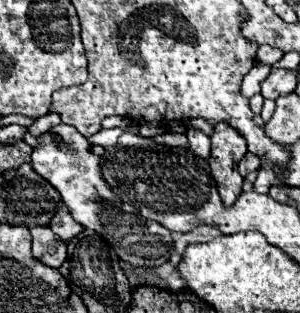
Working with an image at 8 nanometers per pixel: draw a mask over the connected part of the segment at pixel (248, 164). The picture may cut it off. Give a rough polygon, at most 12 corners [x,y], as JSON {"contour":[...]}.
{"contour":[[250,152],[240,160],[242,176],[258,170],[260,160]]}

